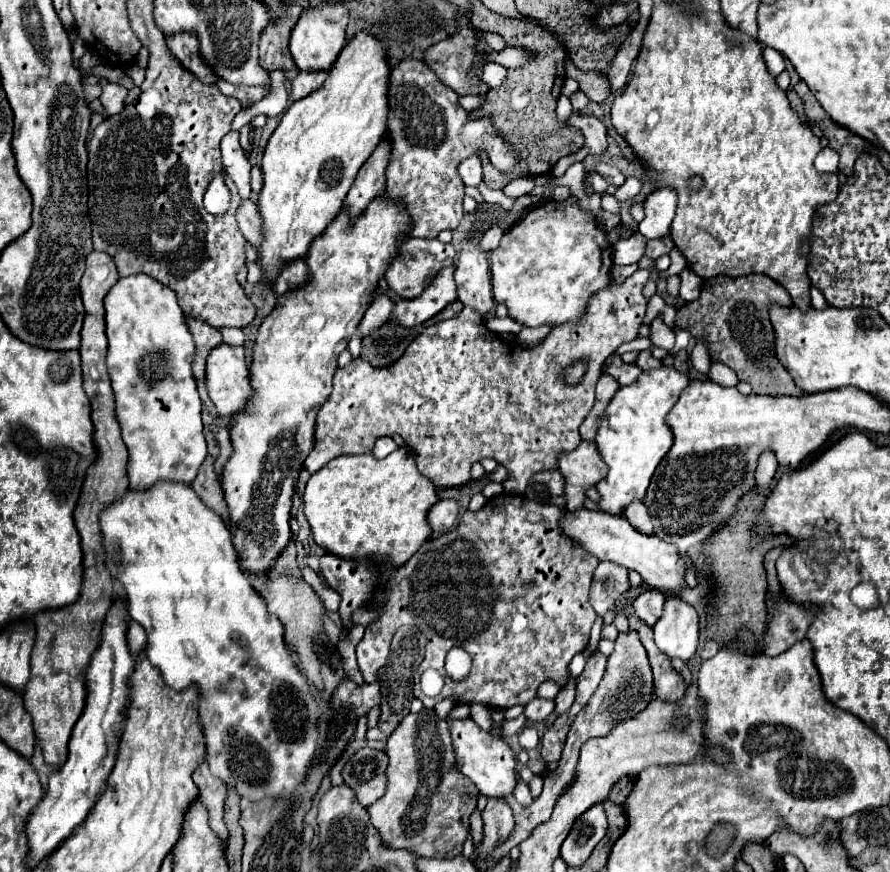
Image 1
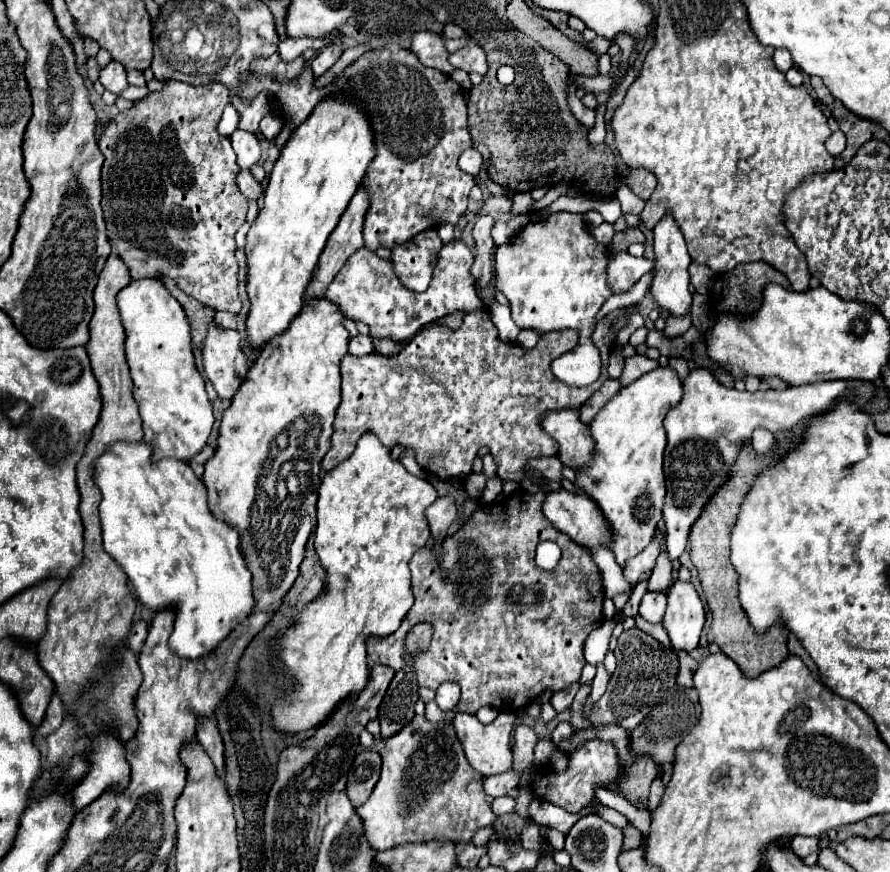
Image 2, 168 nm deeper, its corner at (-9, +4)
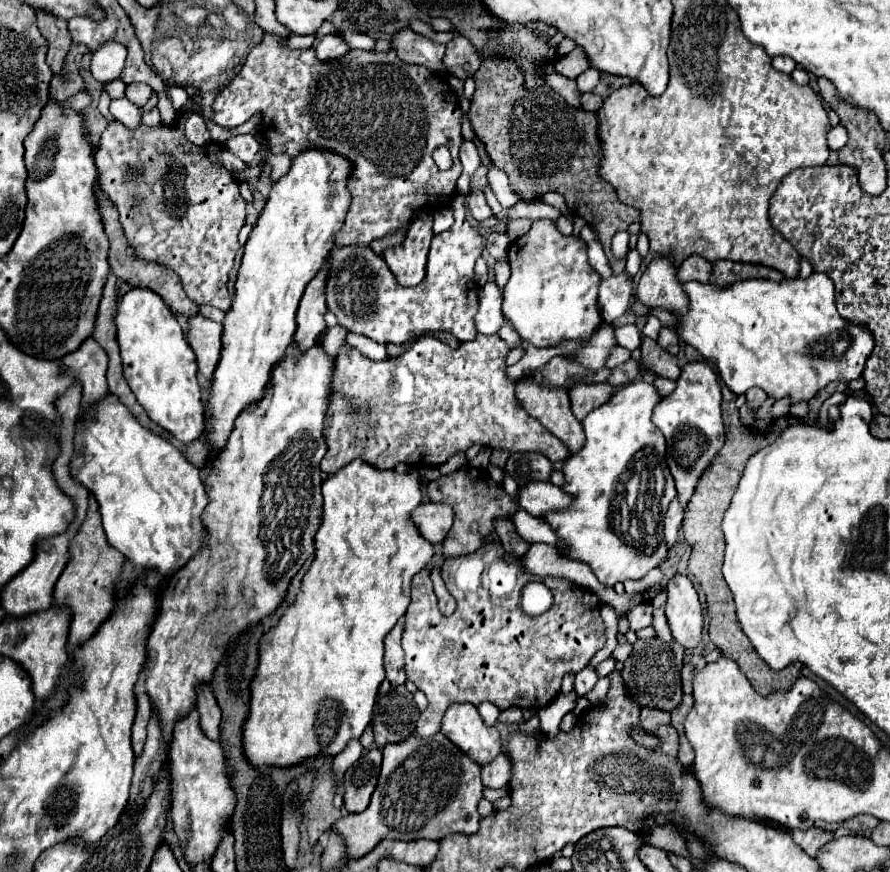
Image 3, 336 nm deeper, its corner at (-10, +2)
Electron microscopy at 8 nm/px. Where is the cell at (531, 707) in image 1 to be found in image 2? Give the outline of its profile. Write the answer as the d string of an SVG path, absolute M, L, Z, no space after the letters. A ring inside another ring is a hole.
M574 683L574 685L568 685L568 687L562 689L562 691L556 691L556 693L552 695L552 699L550 699L550 705L554 707L554 711L556 711L556 713L566 711L566 709L572 705L578 689L580 689L580 683Z

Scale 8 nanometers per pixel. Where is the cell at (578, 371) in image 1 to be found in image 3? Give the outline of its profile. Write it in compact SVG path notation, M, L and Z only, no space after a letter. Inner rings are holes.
M551 219L533 221L529 233L509 245L509 265L511 277L503 289L503 315L509 319L523 341L535 347L557 347L569 339L585 341L603 323L597 305L601 277L587 261L587 245L581 239L561 235Z

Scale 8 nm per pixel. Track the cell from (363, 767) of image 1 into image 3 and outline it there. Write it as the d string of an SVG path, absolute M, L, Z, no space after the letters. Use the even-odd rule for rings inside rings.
M381 749L365 751L345 773L343 801L349 813L361 813L369 807L371 793L375 791L381 769Z

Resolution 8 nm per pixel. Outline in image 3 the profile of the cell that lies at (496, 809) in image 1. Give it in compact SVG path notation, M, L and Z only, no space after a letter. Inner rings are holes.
M505 753L497 755L497 759L493 759L493 763L481 767L481 781L485 787L491 787L491 789L507 787L509 777L511 777L511 763Z

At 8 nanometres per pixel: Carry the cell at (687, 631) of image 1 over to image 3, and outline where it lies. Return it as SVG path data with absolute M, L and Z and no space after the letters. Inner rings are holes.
M675 575L667 587L667 621L677 643L693 649L701 641L703 609L693 583L685 575Z

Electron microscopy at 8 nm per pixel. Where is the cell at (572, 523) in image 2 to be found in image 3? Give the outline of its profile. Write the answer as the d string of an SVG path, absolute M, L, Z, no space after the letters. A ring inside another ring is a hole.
M527 483L519 489L519 505L533 517L545 515L549 511L563 509L571 503L571 497L553 483Z

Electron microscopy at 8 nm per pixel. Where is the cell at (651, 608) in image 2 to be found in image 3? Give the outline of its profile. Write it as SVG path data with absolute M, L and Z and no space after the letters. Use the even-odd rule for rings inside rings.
M641 603L631 609L627 619L629 619L629 629L633 629L633 631L649 627L653 621L653 607L649 603Z

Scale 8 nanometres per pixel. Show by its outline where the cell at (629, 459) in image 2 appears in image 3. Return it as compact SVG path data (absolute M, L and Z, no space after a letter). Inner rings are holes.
M635 381L617 389L605 405L591 411L581 421L585 431L583 447L563 463L565 483L561 489L573 497L573 503L561 511L543 515L545 523L557 533L559 555L587 563L605 587L613 587L617 581L643 579L669 557L669 547L661 533L665 511L677 491L665 459L665 437L651 423L653 407L659 401L661 397L651 383Z

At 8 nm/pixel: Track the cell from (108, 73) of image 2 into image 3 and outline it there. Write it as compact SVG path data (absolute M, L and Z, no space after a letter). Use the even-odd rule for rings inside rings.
M103 43L97 51L91 53L91 73L95 79L107 83L121 75L125 67L127 51L121 43Z

